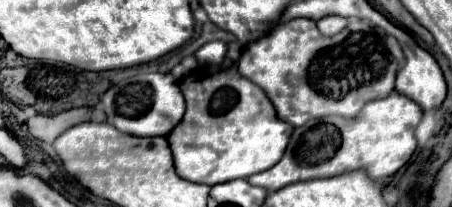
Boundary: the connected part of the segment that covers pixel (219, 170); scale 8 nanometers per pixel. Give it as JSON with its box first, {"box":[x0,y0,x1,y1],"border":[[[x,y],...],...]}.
{"box":[168,42,294,186],"border":[[[230,42],[220,66],[202,68],[180,82],[186,98],[186,114],[168,134],[180,178],[208,186],[248,178],[272,168],[290,142],[294,126],[282,122],[266,92],[238,72],[240,54],[242,44]]]}

